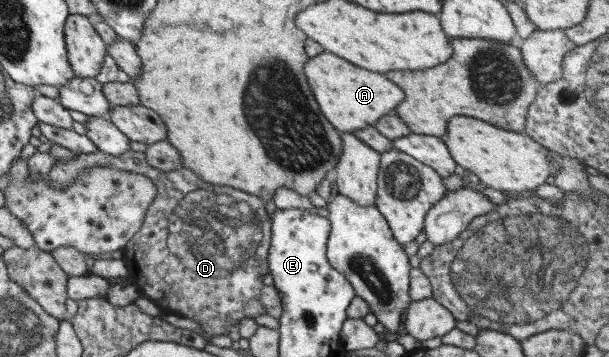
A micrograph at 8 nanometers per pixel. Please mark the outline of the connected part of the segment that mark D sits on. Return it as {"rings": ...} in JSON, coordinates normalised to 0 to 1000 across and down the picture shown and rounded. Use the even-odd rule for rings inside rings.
{"rings":[[[217,420],[194,437],[163,423],[151,431],[128,429],[117,448],[89,457],[77,485],[76,507],[92,529],[105,529],[122,501],[128,501],[131,473],[158,462],[227,485],[246,501],[256,524],[256,549],[246,566],[241,594],[236,594],[235,630],[200,695],[199,725],[207,739],[207,773],[233,832],[243,835],[266,868],[282,868],[289,882],[322,902],[332,924],[330,944],[338,955],[345,941],[374,936],[374,919],[389,913],[397,891],[417,891],[435,877],[427,849],[427,807],[438,787],[427,773],[438,779],[437,717],[443,689],[445,616],[427,555],[365,515],[337,513],[309,471],[296,468],[279,479],[250,471],[233,426]]]}

